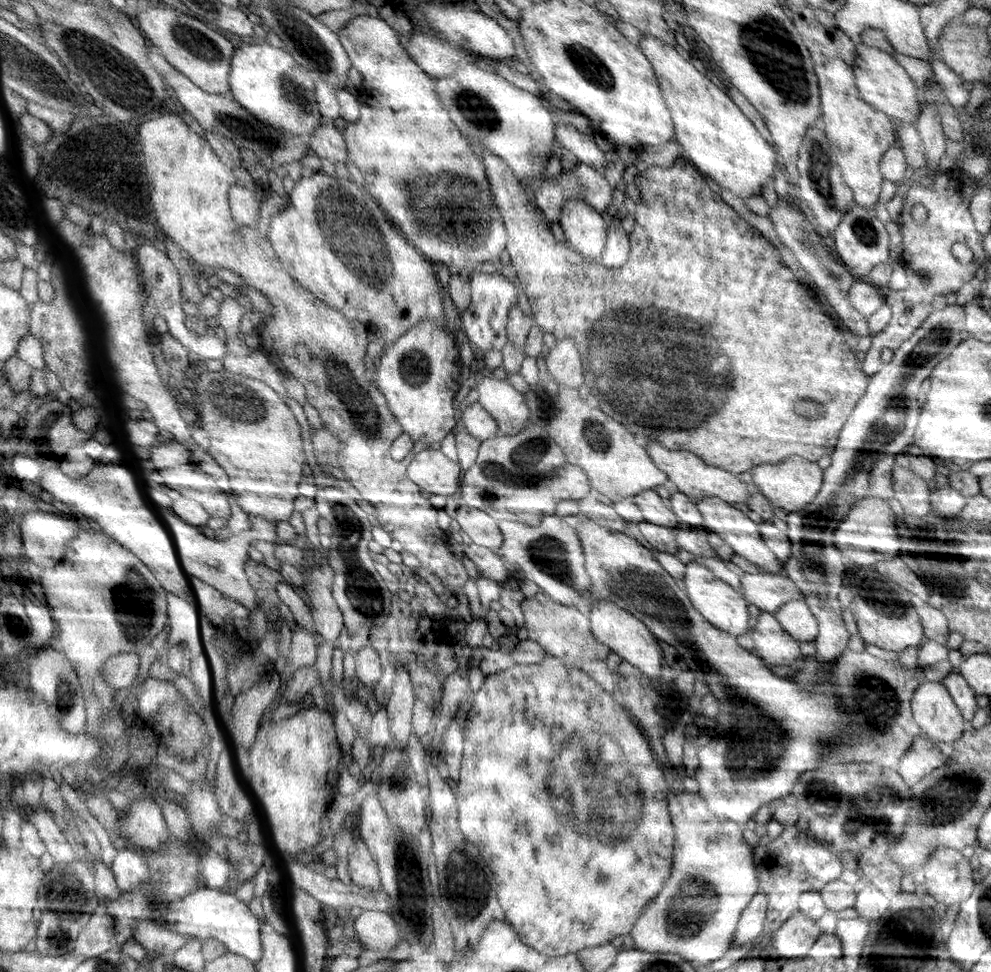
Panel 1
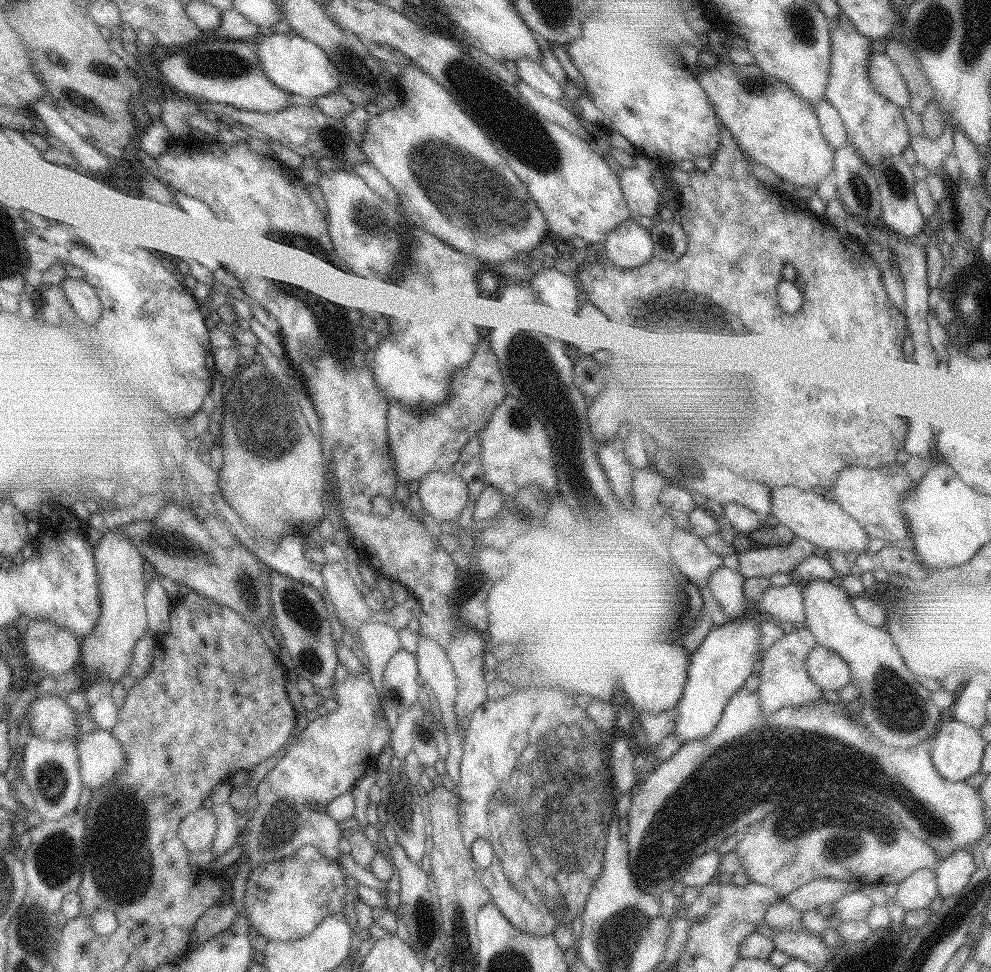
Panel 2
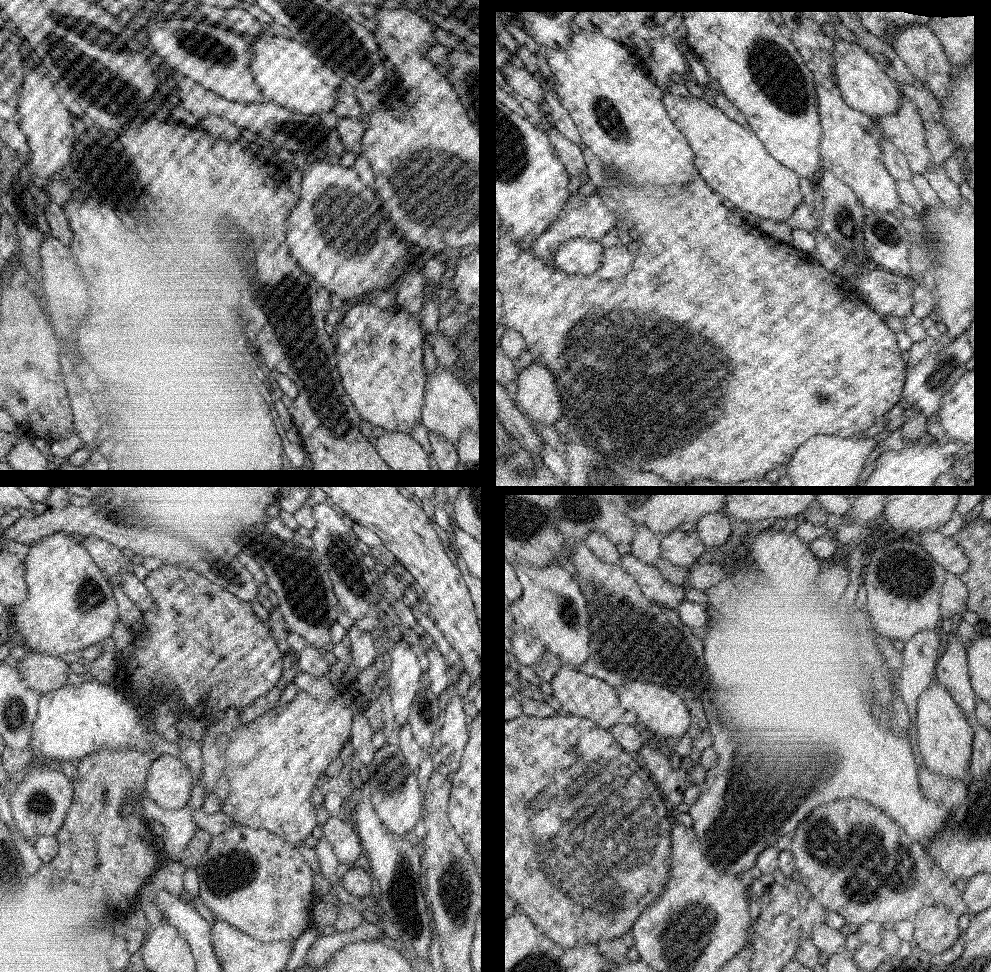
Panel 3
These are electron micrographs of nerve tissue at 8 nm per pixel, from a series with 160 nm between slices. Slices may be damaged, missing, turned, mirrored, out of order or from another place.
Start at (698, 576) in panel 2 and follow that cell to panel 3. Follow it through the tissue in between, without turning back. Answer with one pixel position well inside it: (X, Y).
(652, 585)

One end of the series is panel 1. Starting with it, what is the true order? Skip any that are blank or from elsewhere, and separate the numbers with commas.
1, 3, 2

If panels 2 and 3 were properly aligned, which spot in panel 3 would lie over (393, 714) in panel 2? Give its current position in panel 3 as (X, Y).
(392, 688)

